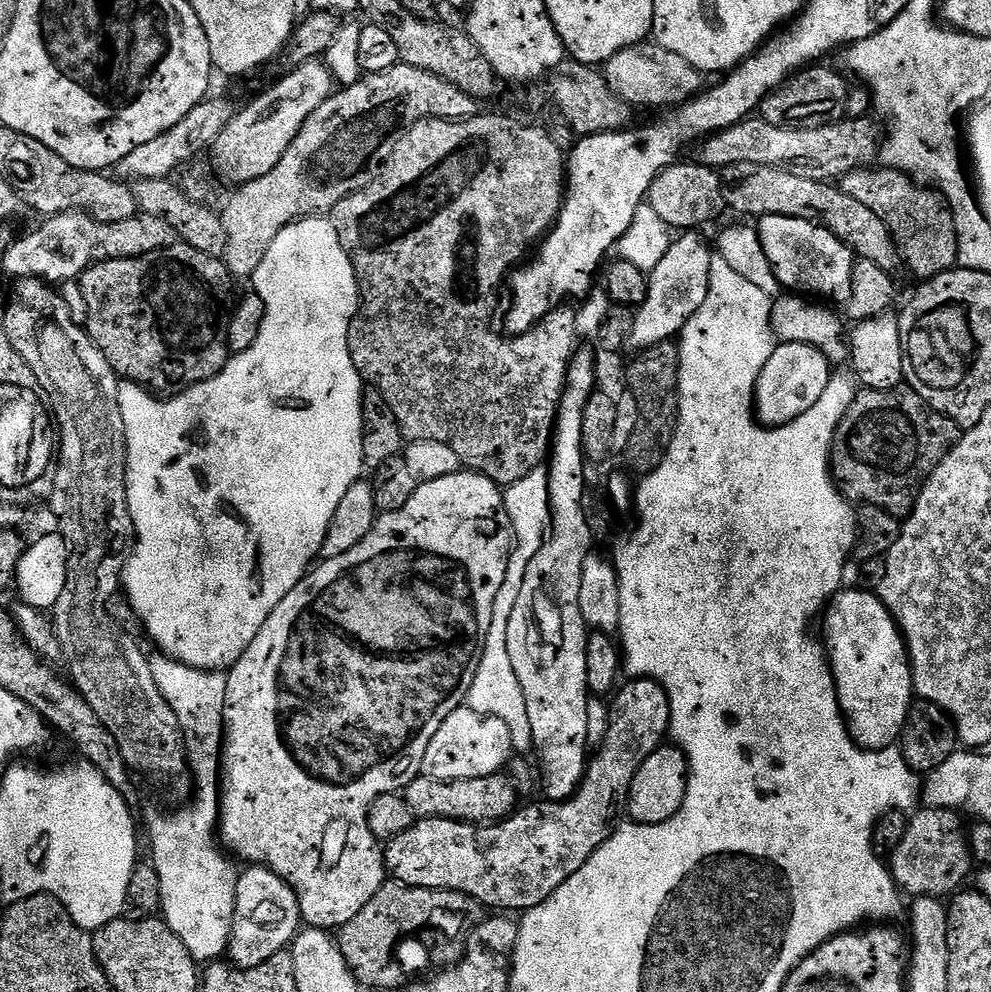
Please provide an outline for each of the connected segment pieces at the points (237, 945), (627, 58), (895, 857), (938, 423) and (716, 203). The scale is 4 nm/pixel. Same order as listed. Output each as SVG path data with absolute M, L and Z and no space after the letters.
M248 866L236 881L236 905L232 919L232 937L228 939L227 959L235 967L262 966L266 958L285 951L301 931L300 907L296 891L278 874L263 866Z
M655 42L635 44L614 54L614 58L610 58L608 63L603 65L602 71L608 79L610 90L614 90L618 98L637 109L652 107L664 110L669 106L684 104L702 88L702 73L697 68L690 66L686 58L666 50Z
M921 807L915 815L909 819L906 838L902 838L902 842L898 842L898 846L890 852L890 871L897 888L907 895L909 892L912 898L944 898L963 889L964 879L973 875L974 857L964 824L960 821L961 813L951 808Z
M908 386L892 392L864 388L855 393L836 431L830 461L832 475L849 501L907 518L930 474L938 470L961 435L959 425L932 409Z
M677 162L669 166L664 172L654 178L646 197L646 203L652 207L654 214L666 222L672 230L700 230L703 224L708 224L711 220L716 220L720 216L720 211L725 211L724 184L720 181L720 172L714 168L708 168L699 162L693 164L683 164Z

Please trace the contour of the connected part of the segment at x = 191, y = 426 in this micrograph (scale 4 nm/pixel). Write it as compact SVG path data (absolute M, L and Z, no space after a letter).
M305 218L284 227L278 238L270 242L270 250L266 250L258 270L250 277L250 284L256 287L253 288L255 295L260 296L264 303L262 330L258 330L254 346L245 352L235 353L218 375L193 383L167 398L157 398L149 389L131 382L121 383L118 390L118 406L122 406L124 437L128 447L126 498L134 533L134 551L127 557L124 566L122 592L138 614L146 636L148 632L163 655L207 672L228 670L240 661L278 602L282 602L282 598L286 598L286 594L290 594L290 590L294 590L294 586L298 586L300 579L313 567L328 529L332 527L338 502L342 502L346 490L361 479L360 472L365 471L362 434L366 385L360 379L348 349L348 331L356 317L356 309L360 307L360 284L331 219Z

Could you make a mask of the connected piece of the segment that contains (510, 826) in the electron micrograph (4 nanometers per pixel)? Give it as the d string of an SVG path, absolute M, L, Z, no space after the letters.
M632 678L627 682L629 684L624 689L621 687L611 697L609 728L604 740L600 741L589 759L588 767L584 769L584 780L573 796L568 800L541 799L541 804L532 804L521 812L513 811L499 822L467 824L465 820L417 819L402 834L387 841L383 849L387 875L415 888L432 889L435 892L461 892L464 896L472 897L473 901L480 903L481 900L482 903L489 904L492 910L527 910L545 904L550 894L554 894L554 890L566 882L566 878L586 866L591 856L612 835L614 826L621 823L628 807L634 774L638 774L642 762L646 762L646 758L650 758L653 750L661 747L669 735L670 702L663 686L657 680L643 678Z

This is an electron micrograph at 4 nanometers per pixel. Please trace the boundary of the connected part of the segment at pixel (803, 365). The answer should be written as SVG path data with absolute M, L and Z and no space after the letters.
M777 343L770 354L770 362L766 362L756 383L754 412L759 423L769 428L780 428L806 414L806 410L810 410L823 396L827 396L833 379L831 370L833 371L830 361L812 344Z

